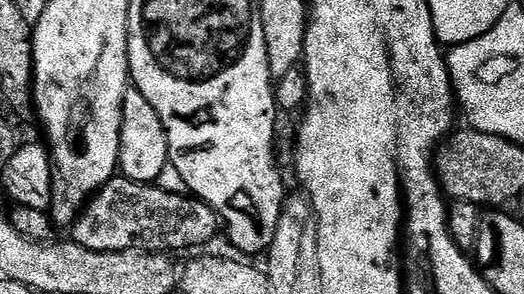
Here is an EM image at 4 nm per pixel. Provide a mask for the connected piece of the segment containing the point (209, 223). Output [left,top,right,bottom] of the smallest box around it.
[70,176,218,252]

